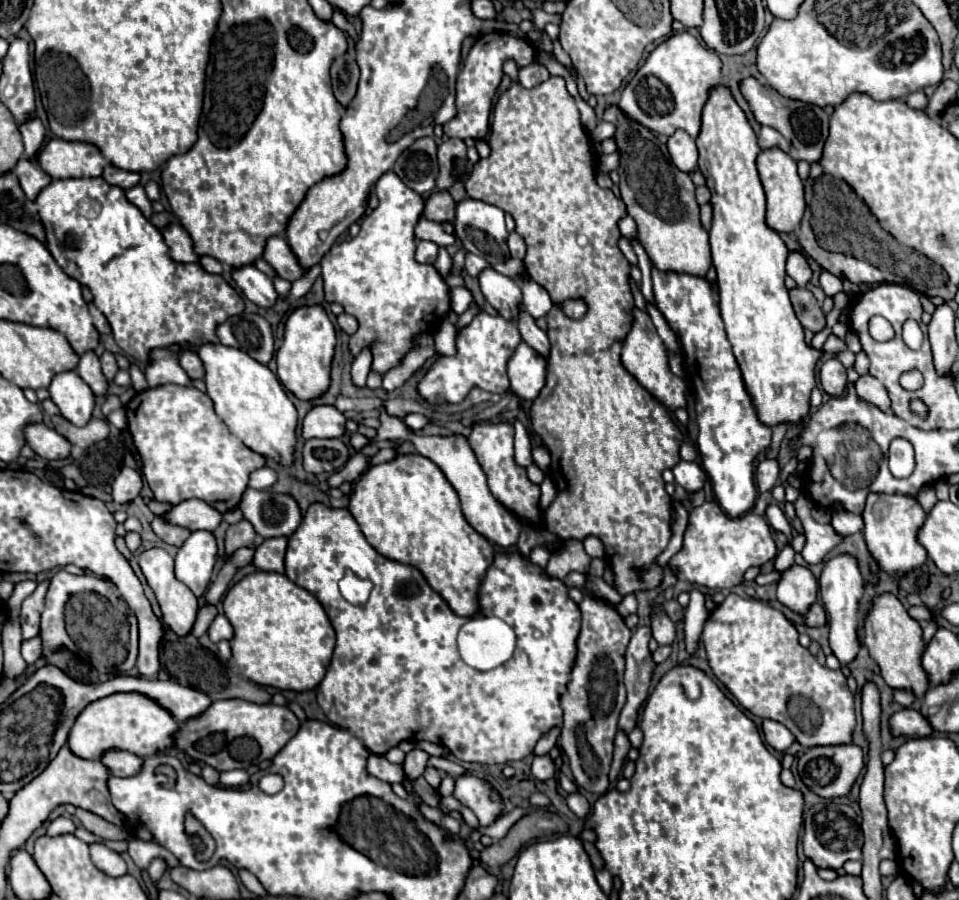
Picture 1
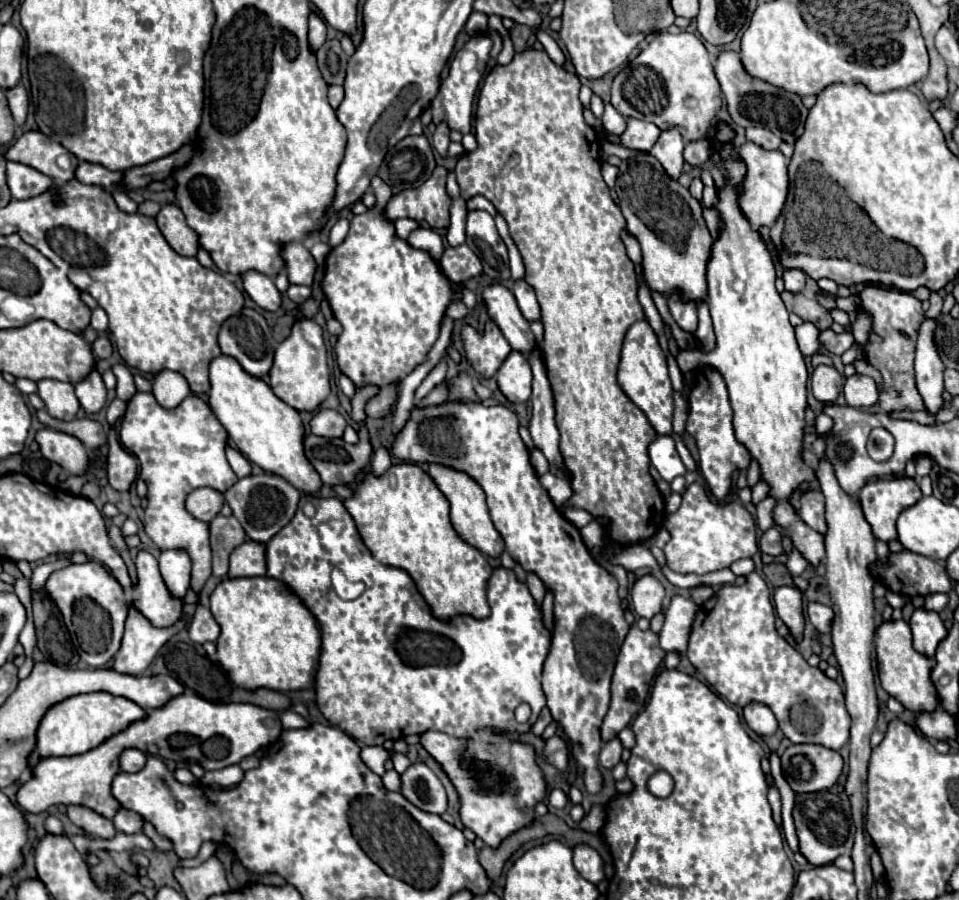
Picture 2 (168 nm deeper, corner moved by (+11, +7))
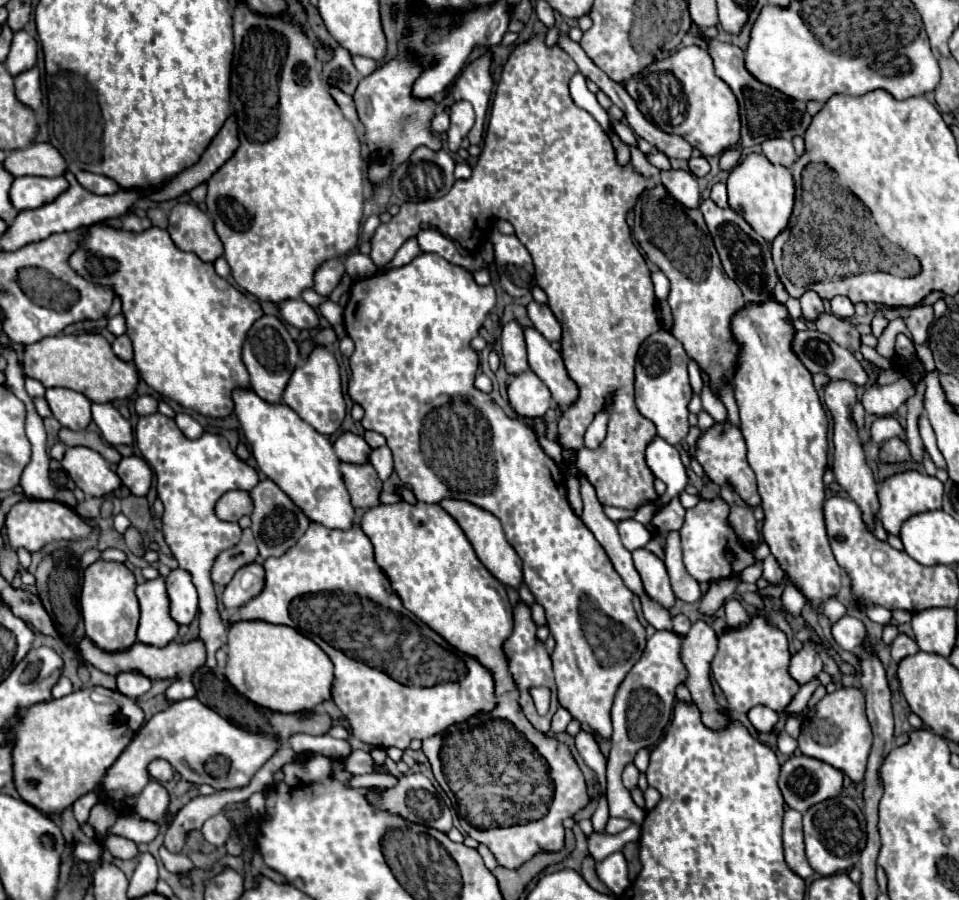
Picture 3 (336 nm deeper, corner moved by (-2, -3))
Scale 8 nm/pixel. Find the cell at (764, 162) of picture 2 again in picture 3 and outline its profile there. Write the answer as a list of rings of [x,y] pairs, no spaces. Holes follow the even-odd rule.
[[[762,153],[746,155],[740,161],[740,165],[730,171],[730,177],[728,177],[730,207],[736,213],[740,213],[750,223],[750,227],[768,241],[772,241],[778,233],[786,229],[788,219],[792,215],[792,207],[794,207],[794,191],[796,187],[794,187],[790,169],[772,165]]]

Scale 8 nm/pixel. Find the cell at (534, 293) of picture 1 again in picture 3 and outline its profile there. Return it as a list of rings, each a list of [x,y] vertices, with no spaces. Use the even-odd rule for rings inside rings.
[[[530,301],[530,303],[526,305],[526,309],[528,309],[528,317],[530,317],[532,325],[534,325],[548,341],[560,341],[560,335],[562,335],[560,323],[556,321],[556,317],[554,317],[554,313],[550,311],[548,305]]]

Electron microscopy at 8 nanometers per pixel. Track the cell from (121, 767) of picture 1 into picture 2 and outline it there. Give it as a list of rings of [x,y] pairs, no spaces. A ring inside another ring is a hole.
[[[125,749],[121,753],[121,771],[137,773],[145,767],[145,763],[147,763],[147,753],[143,753],[139,749]]]

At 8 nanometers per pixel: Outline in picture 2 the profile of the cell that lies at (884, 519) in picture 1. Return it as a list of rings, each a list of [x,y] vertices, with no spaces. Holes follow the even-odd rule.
[[[911,477],[869,481],[859,493],[865,519],[871,525],[873,535],[885,543],[897,539],[895,521],[899,513],[915,505],[915,501],[919,501],[921,497],[921,489]]]

